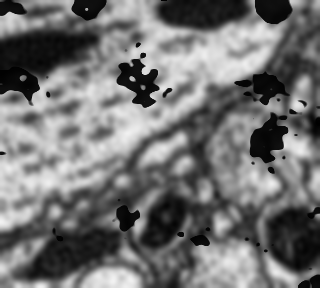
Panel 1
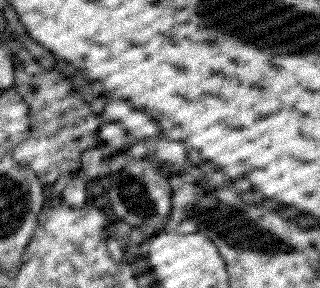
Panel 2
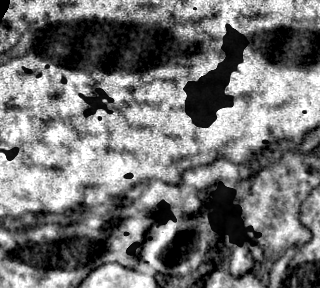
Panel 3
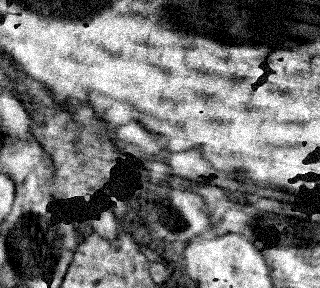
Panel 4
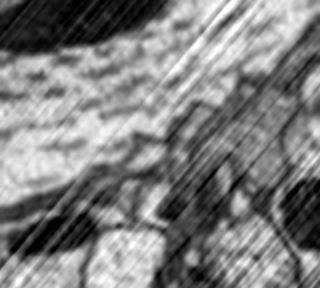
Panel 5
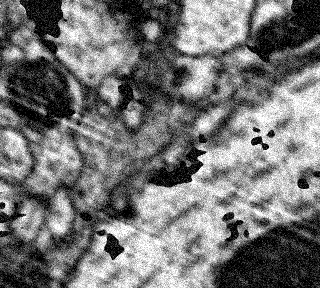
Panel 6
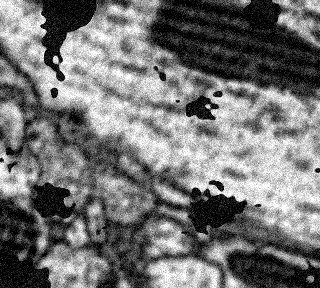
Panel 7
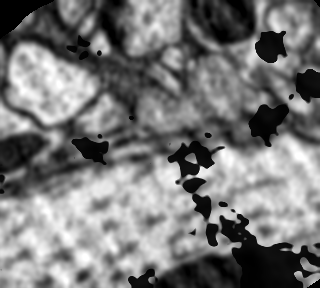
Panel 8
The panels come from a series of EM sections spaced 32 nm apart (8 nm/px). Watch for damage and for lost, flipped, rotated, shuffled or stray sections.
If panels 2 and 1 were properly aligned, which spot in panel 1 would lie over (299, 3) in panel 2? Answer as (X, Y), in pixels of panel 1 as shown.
(0, 33)

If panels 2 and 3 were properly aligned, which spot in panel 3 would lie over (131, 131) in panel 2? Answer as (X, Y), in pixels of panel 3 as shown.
(205, 184)

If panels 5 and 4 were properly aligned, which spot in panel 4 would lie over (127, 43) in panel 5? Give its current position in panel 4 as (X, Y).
(196, 52)

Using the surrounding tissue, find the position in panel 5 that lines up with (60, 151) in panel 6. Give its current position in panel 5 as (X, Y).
(300, 155)

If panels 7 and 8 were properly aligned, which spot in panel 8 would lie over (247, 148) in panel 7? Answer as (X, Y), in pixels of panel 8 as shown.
(103, 236)

